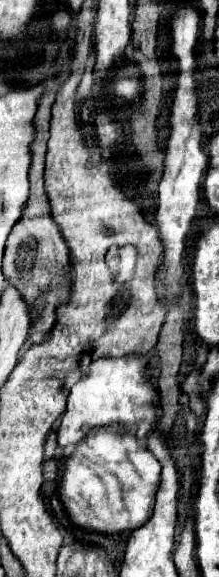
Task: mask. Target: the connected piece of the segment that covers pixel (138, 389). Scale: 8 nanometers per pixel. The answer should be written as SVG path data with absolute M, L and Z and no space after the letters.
M83 357L83 369L89 369L89 377L75 383L69 391L67 409L61 419L61 427L57 429L59 447L77 445L91 429L97 427L125 427L135 429L139 441L145 441L147 433L155 427L157 413L157 393L145 375L147 361L143 357L127 357L127 359L97 359L89 361Z

